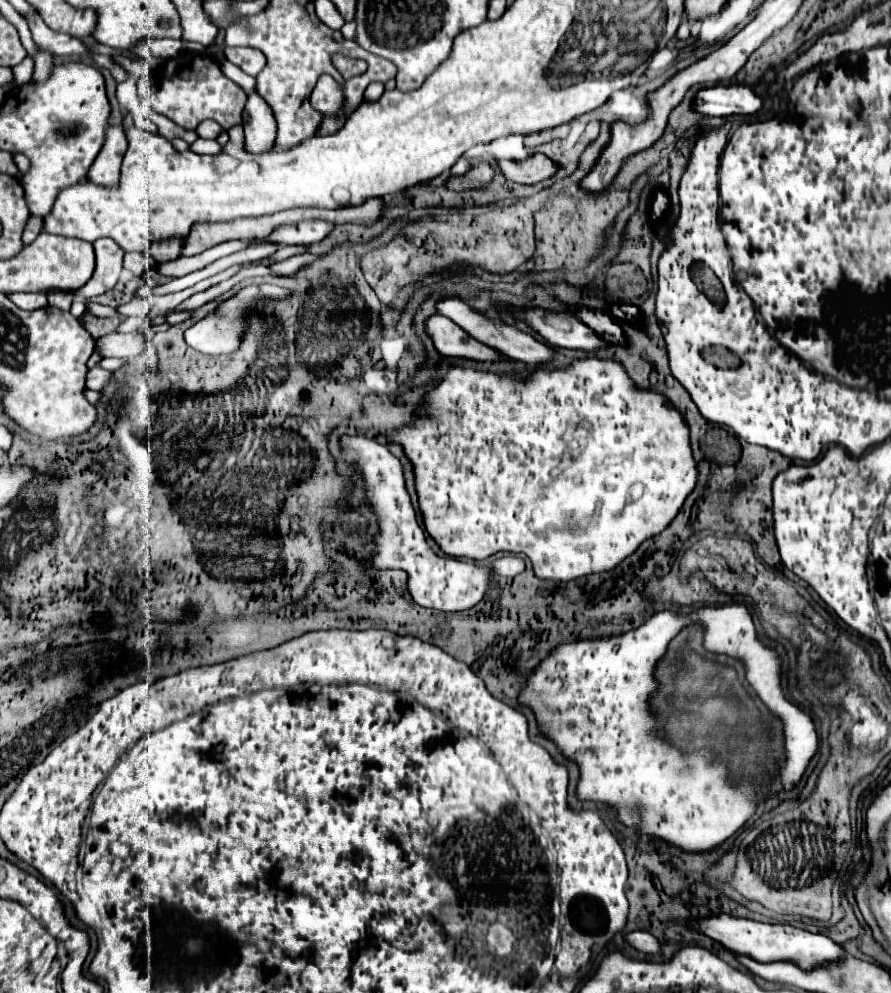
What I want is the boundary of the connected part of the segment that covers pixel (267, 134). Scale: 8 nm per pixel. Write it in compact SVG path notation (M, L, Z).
M255 91L247 97L247 105L243 113L243 129L245 129L247 151L261 153L273 147L277 137L277 121L273 111L267 107L265 99Z

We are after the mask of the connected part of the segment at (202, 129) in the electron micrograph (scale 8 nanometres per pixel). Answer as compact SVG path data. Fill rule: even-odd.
M211 119L201 121L201 123L197 125L197 129L195 129L195 133L197 133L199 137L203 137L203 139L217 139L217 135L219 135L221 131L223 131L221 125L215 123L215 121L211 121Z

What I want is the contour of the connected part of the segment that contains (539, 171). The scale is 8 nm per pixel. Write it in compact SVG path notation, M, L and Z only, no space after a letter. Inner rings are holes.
M541 153L529 155L527 159L521 159L521 161L499 159L497 167L499 167L499 171L503 173L505 179L515 181L515 183L527 183L527 185L549 179L557 171L557 165L549 157L545 157Z

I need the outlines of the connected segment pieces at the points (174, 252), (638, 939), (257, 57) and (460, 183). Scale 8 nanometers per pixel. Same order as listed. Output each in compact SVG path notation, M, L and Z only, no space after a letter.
M167 239L167 243L153 243L153 247L147 247L147 253L157 261L171 261L181 255L183 241L179 239Z
M631 931L625 935L625 941L635 947L637 951L643 951L643 953L651 953L651 955L657 955L659 953L659 943L653 935L649 935L647 931Z
M229 47L225 57L241 67L247 75L257 75L265 67L265 55L259 49L249 49L249 47Z
M479 163L475 165L471 171L465 173L465 177L453 177L447 181L447 187L451 189L457 189L457 191L463 191L463 189L473 189L473 187L479 187L483 183L487 183L495 173L495 167L491 163Z

